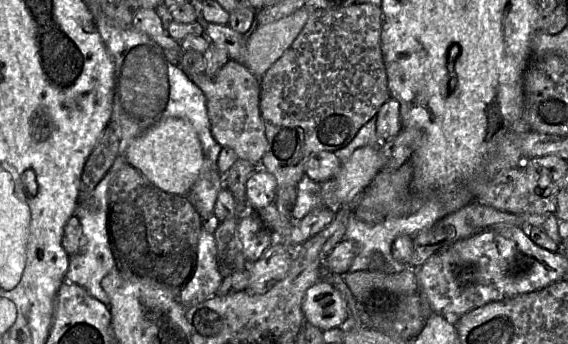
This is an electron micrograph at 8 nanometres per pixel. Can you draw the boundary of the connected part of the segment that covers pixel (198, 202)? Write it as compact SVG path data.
M95 17L95 23L114 65L114 96L111 124L117 125L120 137L119 156L124 156L130 144L168 118L184 118L195 128L205 156L205 163L197 181L187 195L200 217L204 220L214 214L214 206L220 190L224 187L223 177L218 171L218 157L222 146L215 140L207 113L206 97L200 87L178 65L171 64L164 49L148 35L133 27L119 28L107 17Z

